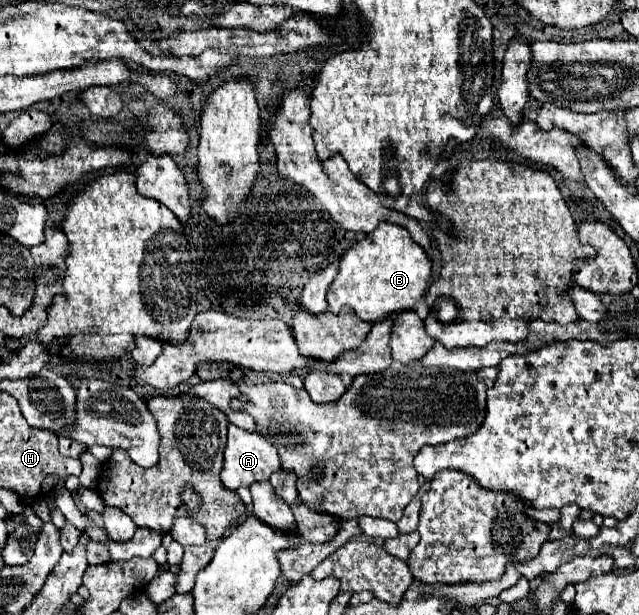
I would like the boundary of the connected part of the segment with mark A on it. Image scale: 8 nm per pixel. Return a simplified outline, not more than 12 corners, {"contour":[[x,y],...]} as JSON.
{"contour":[[229,424],[221,482],[229,490],[269,480],[281,466],[259,432]]}

